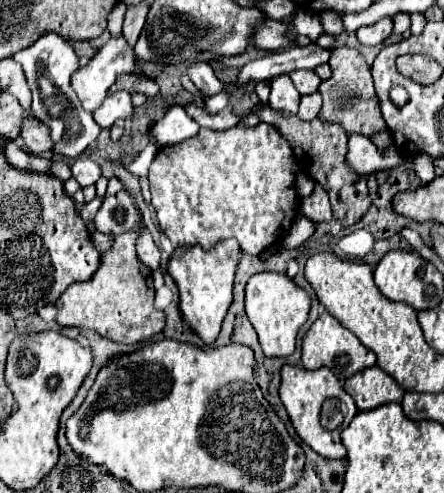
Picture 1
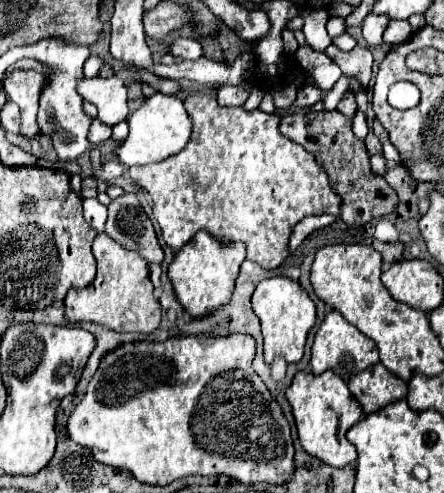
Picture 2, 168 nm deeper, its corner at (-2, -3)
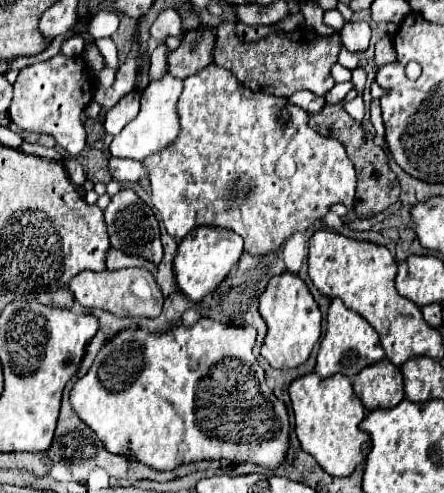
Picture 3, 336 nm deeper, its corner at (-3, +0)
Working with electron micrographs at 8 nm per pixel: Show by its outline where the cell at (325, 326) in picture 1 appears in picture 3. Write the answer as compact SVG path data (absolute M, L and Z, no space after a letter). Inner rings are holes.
M335 297L329 305L327 329L325 329L325 335L323 335L319 353L317 353L315 373L321 377L329 377L333 373L341 373L345 377L355 377L363 367L377 363L383 357L385 357L385 353L379 343L377 331L359 313L347 309L345 303Z

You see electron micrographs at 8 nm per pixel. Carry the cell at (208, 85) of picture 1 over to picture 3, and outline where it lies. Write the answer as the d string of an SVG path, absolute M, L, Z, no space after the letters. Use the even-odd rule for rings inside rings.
M163 9L157 19L153 21L151 29L149 29L151 37L159 43L163 43L169 35L177 35L183 37L183 29L181 29L181 17L177 15L175 9Z

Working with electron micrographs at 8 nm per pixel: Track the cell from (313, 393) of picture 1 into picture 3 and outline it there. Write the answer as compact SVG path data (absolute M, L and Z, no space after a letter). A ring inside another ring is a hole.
M307 373L291 383L289 395L295 411L295 433L301 441L303 451L313 455L329 475L351 475L371 451L369 433L359 429L359 423L365 417L365 407L355 397L351 381L341 373L335 373L325 379L317 373Z

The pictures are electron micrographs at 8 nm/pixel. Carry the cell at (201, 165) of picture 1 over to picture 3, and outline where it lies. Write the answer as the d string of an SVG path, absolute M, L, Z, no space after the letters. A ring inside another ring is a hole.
M209 63L207 67L203 67L201 71L197 71L195 75L185 79L183 85L183 93L177 101L177 115L179 115L179 125L181 125L181 133L177 135L177 139L167 145L165 149L149 155L143 159L143 163L149 169L149 183L153 189L153 205L155 209L159 209L167 233L175 239L183 239L191 229L201 227L201 225L209 225L209 227L221 227L221 229L231 229L237 235L243 237L245 241L245 251L249 253L269 253L271 249L279 249L281 243L287 241L287 237L291 237L297 231L305 231L307 227L311 227L317 219L323 219L331 205L335 203L343 203L349 209L353 207L355 201L355 183L357 183L357 173L353 167L353 161L347 157L345 147L341 141L333 139L333 137L323 137L319 133L315 133L309 127L309 113L305 109L301 109L299 105L291 103L287 97L275 97L275 95L267 95L267 93L255 93L251 89L247 89L245 85L241 85L231 73L225 73L223 69L219 69L215 63Z

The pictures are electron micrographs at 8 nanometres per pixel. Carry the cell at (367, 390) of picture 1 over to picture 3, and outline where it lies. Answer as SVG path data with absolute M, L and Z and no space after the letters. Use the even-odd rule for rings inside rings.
M387 359L357 373L353 377L353 391L369 411L395 407L405 399L401 371Z

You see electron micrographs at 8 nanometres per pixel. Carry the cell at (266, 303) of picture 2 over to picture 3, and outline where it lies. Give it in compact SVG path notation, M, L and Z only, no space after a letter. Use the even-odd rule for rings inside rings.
M289 271L271 277L267 289L259 297L259 313L267 323L267 335L261 345L261 355L273 369L293 369L305 363L313 345L321 337L321 311L309 287Z

